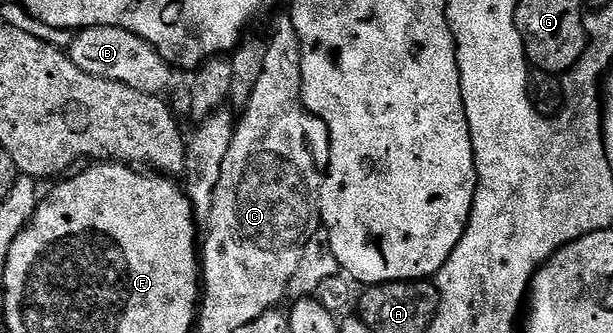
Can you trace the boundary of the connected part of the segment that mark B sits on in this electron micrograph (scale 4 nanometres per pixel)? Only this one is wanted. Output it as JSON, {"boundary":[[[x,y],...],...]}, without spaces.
{"boundary":[[[87,27],[76,32],[73,44],[67,47],[67,54],[83,73],[91,73],[91,77],[103,77],[107,81],[119,81],[123,85],[131,85],[131,89],[139,89],[139,93],[151,93],[161,95],[173,83],[174,68],[163,56],[157,52],[150,43],[143,41],[135,33],[131,33],[122,27]]]}

